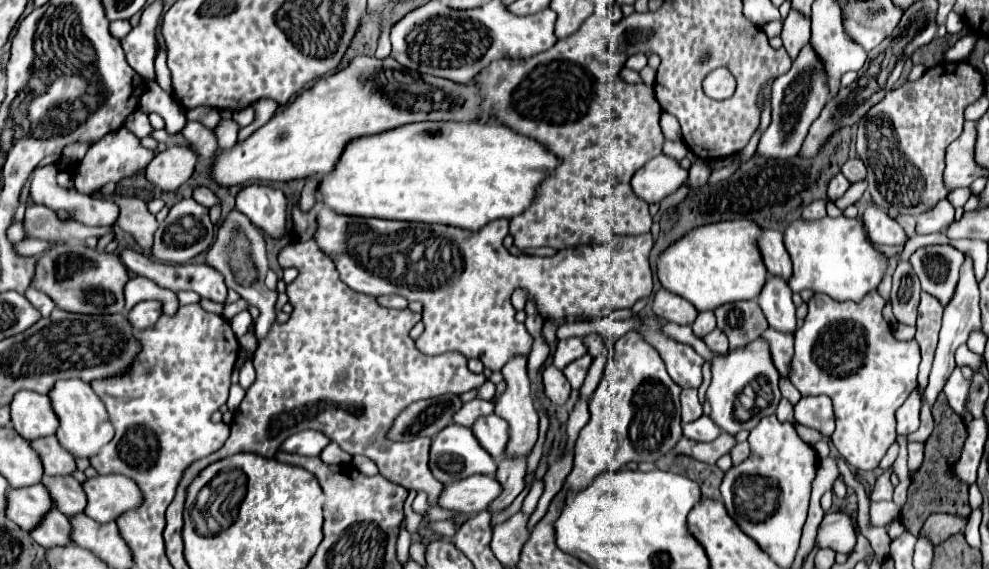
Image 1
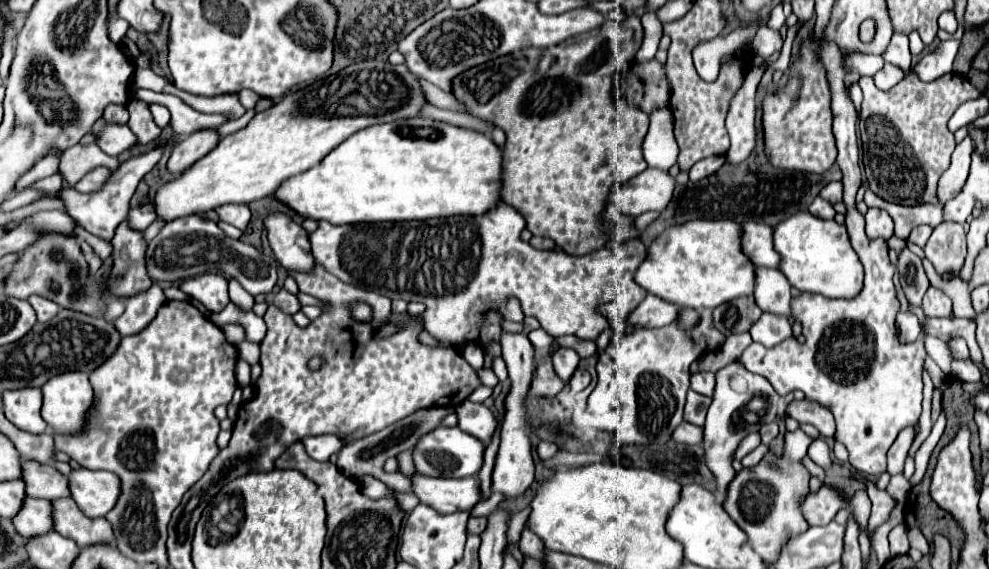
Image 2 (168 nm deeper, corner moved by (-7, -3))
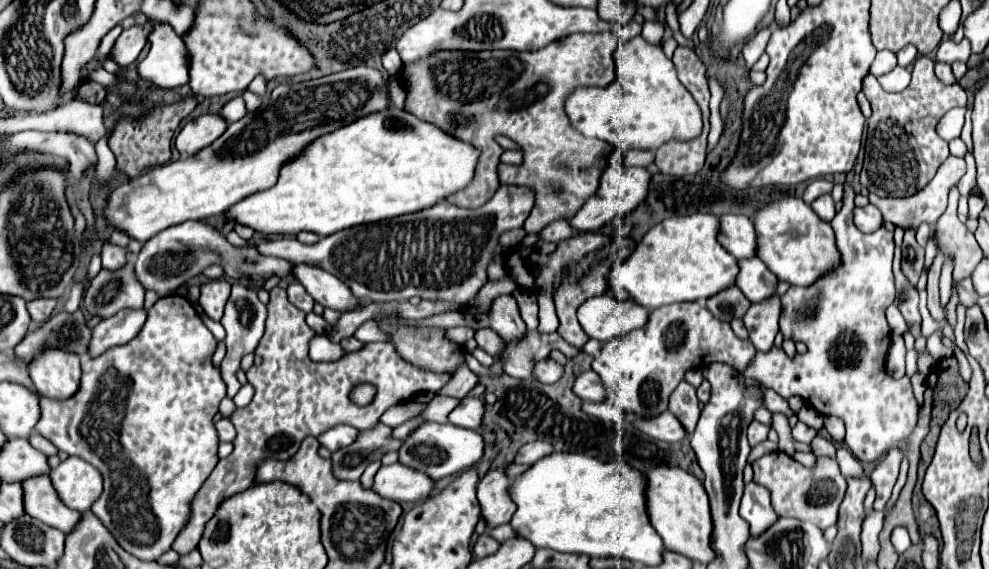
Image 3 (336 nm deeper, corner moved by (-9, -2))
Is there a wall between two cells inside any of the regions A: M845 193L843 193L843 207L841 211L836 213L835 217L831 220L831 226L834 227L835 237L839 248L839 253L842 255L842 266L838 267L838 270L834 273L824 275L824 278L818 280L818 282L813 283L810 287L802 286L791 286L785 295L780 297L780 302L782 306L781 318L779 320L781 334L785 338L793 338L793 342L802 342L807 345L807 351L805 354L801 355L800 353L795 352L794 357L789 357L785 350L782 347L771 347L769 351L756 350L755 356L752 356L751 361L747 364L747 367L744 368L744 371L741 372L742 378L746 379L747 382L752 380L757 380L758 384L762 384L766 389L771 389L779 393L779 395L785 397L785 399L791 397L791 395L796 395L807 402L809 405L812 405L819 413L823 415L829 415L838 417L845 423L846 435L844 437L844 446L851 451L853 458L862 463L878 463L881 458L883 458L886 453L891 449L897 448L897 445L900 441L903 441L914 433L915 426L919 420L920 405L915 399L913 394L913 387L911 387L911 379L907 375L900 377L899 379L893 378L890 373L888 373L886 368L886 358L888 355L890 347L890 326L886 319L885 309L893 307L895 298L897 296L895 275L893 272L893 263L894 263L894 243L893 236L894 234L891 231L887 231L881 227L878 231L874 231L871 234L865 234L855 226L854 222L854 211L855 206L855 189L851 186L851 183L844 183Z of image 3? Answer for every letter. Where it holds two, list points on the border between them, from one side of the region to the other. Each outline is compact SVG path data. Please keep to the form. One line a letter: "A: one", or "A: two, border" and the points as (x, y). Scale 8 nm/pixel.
A: one

